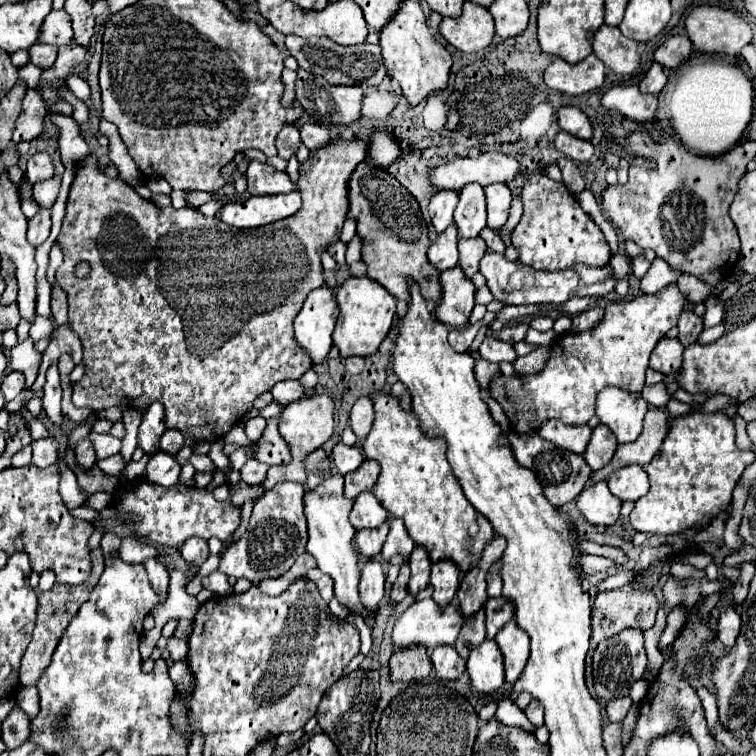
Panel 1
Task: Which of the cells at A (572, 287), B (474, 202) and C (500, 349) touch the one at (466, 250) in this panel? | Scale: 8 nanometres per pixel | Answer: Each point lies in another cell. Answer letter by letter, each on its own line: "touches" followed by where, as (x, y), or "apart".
A: touches (480, 260)
B: touches (469, 237)
C: apart

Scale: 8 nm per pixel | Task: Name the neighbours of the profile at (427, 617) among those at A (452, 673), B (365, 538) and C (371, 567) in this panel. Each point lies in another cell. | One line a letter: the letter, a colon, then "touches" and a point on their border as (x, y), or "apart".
A: touches (441, 644)
B: apart
C: apart

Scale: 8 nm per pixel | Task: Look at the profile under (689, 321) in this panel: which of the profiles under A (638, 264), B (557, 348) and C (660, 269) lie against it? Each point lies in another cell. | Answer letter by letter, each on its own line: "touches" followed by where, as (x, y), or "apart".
A: apart
B: touches (679, 316)
C: apart

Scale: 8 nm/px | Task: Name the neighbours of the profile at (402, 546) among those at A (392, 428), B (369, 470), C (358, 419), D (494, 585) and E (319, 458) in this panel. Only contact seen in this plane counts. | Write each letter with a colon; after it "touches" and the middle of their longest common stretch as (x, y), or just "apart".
A: touches (405, 528)
B: apart
C: apart
D: apart
E: apart

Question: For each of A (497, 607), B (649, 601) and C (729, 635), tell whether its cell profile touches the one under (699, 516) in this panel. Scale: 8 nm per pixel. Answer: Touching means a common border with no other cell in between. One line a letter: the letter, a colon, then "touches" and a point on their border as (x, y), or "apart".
A: apart
B: apart
C: apart

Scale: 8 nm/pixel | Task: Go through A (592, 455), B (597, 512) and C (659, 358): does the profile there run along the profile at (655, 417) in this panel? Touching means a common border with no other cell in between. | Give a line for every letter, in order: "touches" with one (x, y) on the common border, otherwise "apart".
A: touches (609, 462)
B: touches (597, 480)
C: apart

